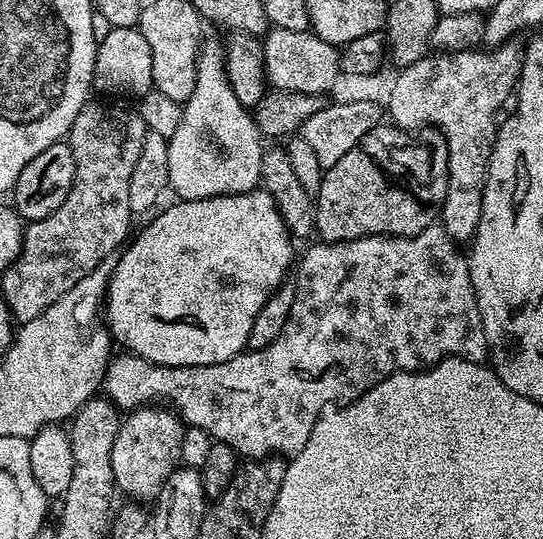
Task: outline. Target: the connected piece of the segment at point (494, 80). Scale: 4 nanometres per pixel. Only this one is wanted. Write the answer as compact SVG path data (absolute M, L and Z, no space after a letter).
M511 40L509 42L503 42L501 46L493 48L475 48L473 50L464 51L452 51L450 53L445 52L430 52L420 60L416 60L415 63L405 68L399 69L398 79L390 86L390 110L388 106L388 118L393 125L400 127L402 130L409 130L411 132L420 130L423 128L433 128L440 130L442 135L446 137L446 143L448 144L448 192L444 196L440 207L440 225L443 230L448 232L448 236L454 239L455 243L463 244L462 242L469 243L475 232L478 230L480 224L480 212L482 211L482 205L484 204L484 188L486 187L486 173L488 172L488 164L490 163L490 157L494 151L494 136L496 133L496 123L494 121L494 113L504 104L504 100L508 100L515 93L518 85L518 78L522 75L522 59L524 57L524 46L521 41Z

